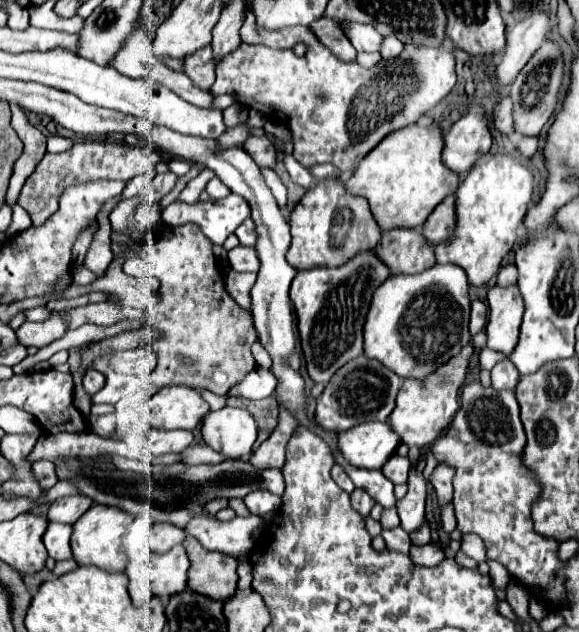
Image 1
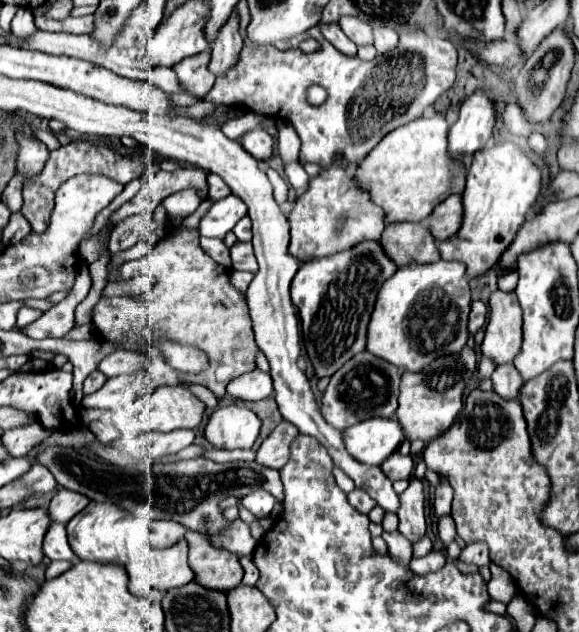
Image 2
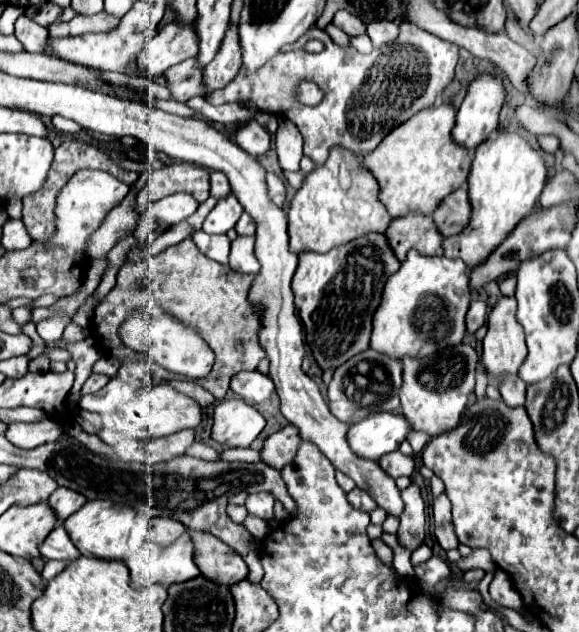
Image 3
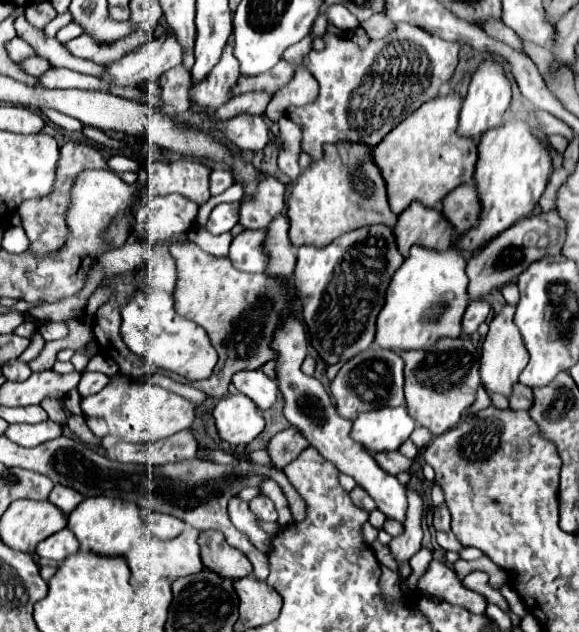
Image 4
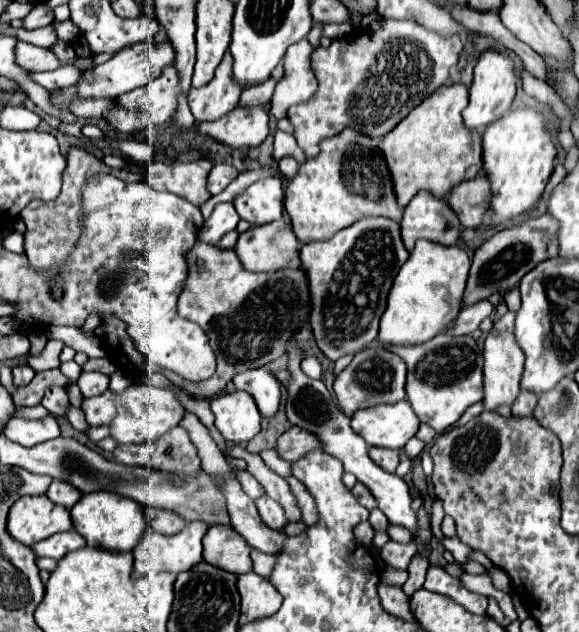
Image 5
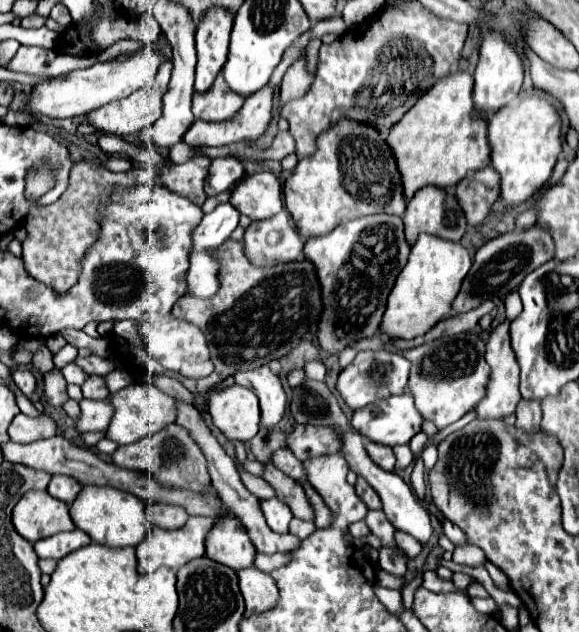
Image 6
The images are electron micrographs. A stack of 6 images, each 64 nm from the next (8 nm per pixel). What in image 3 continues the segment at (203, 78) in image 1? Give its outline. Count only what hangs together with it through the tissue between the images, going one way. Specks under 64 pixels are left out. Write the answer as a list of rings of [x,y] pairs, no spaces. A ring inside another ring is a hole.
[[[188,58],[164,72],[166,86],[172,94],[172,100],[186,104],[192,96],[200,96],[200,76],[196,70],[196,58]]]

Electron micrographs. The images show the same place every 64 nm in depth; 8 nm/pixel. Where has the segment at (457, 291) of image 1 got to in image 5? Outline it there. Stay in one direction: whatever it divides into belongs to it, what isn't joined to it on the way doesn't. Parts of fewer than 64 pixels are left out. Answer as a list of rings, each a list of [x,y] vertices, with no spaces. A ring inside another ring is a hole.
[[[418,240],[392,284],[388,306],[380,320],[378,338],[386,344],[414,346],[444,332],[460,312],[460,296],[464,292],[468,270],[470,258],[466,250],[458,246],[432,244],[430,240]]]

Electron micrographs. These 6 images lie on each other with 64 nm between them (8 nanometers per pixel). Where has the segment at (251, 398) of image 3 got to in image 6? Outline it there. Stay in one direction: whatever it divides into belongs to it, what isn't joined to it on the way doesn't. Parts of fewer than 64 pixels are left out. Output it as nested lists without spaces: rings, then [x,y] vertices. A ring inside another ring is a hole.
[[[260,366],[254,370],[246,370],[246,372],[236,372],[234,380],[248,388],[252,384],[252,390],[256,392],[260,400],[260,412],[262,412],[260,424],[264,428],[274,428],[284,418],[288,398],[282,388],[280,376],[274,374],[268,366]]]

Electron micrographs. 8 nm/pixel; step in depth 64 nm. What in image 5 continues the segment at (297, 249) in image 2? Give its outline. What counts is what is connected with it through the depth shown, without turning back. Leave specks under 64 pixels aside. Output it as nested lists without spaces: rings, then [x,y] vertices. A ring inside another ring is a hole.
[[[350,126],[336,136],[324,138],[320,142],[320,154],[300,164],[296,176],[286,186],[284,208],[300,242],[326,240],[336,230],[368,216],[386,216],[400,222],[404,212],[396,200],[394,178],[378,140]]]

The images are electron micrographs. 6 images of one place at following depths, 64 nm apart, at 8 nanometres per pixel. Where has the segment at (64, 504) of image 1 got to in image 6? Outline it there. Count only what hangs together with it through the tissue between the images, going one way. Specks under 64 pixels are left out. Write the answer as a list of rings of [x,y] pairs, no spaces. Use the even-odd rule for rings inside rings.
[[[54,474],[50,484],[48,484],[48,492],[54,498],[58,498],[62,502],[68,502],[68,504],[72,504],[72,500],[78,496],[80,490],[82,490],[80,482],[72,476],[66,476],[66,474]]]

